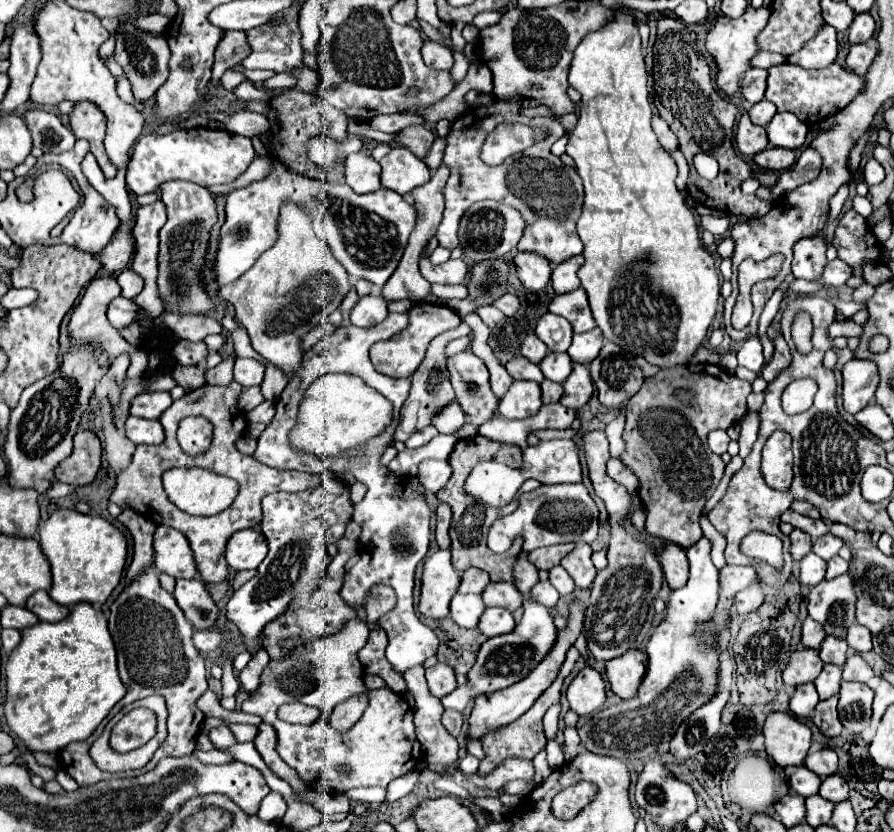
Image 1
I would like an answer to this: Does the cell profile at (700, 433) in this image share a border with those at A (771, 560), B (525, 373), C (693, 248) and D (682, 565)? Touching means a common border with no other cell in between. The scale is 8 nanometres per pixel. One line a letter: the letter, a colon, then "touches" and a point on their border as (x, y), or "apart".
A: apart
B: apart
C: touches (674, 367)
D: touches (677, 544)

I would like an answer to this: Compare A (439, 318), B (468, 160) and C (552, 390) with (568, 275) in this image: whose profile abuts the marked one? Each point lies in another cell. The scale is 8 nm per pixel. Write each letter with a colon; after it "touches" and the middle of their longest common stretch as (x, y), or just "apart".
A: apart
B: touches (567, 259)
C: apart

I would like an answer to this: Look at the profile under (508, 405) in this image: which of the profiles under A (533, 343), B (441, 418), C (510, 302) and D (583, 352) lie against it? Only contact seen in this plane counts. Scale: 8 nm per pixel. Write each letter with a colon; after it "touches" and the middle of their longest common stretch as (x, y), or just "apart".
A: apart
B: apart
C: apart
D: apart

